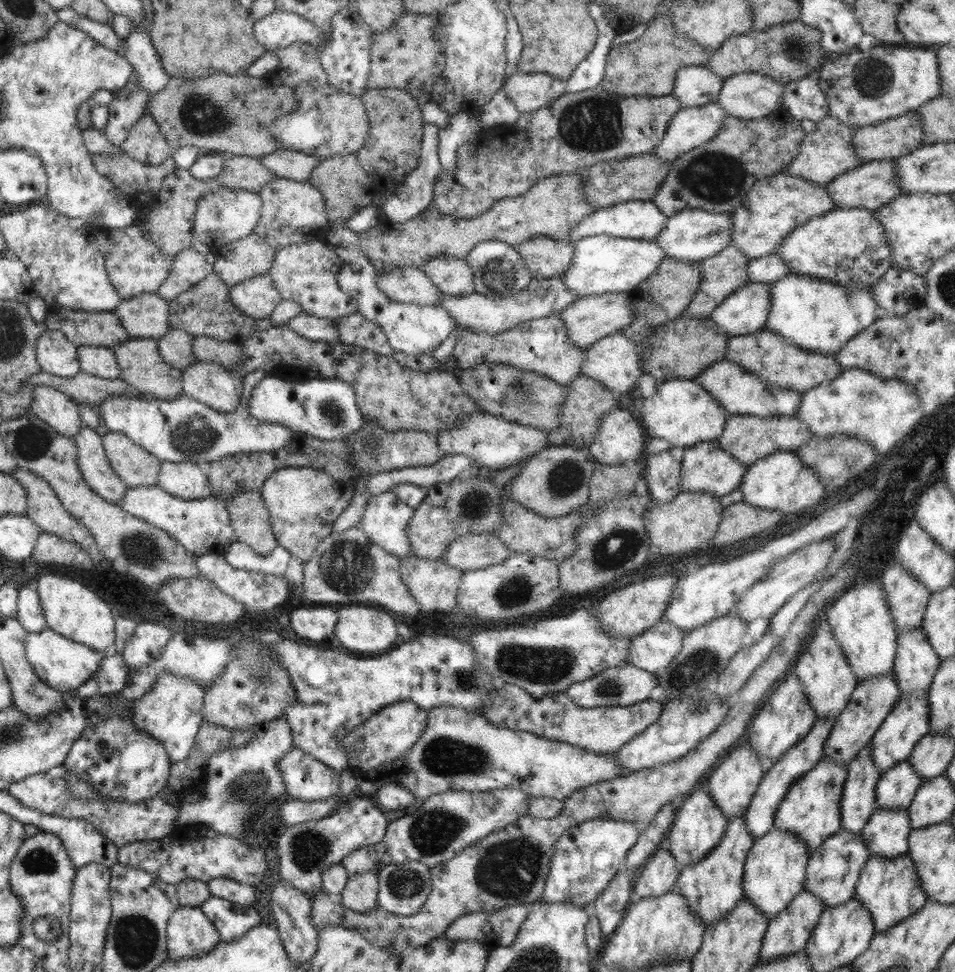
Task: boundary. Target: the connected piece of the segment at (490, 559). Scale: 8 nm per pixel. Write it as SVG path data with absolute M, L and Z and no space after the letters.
M470 533L454 539L442 560L461 571L469 571L500 564L511 553L494 533Z

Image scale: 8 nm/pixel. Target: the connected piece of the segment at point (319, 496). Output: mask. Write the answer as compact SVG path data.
M310 467L276 469L260 491L269 510L269 521L277 544L305 563L322 539L331 533L334 521L349 505L355 486L354 481L340 482L328 473Z

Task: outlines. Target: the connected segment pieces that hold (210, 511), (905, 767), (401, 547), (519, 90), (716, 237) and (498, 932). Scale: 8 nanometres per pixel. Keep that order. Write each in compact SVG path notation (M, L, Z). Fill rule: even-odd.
M127 487L118 506L129 515L161 528L166 534L177 540L184 549L194 555L217 553L223 554L229 544L236 542L238 537L230 524L231 512L225 502L215 497L186 500L168 494L163 488Z
M904 759L880 775L876 785L876 805L882 809L908 809L923 778Z
M388 491L371 496L365 504L360 528L366 536L386 552L399 559L413 556L407 537L407 524L414 509Z
M516 71L506 77L503 89L521 113L531 113L563 95L565 86L565 82L546 73Z
M700 209L685 210L668 218L665 227L660 231L654 244L664 250L665 257L700 262L724 251L730 245L733 233L731 214L716 214Z
M525 904L507 906L499 911L462 915L448 925L446 940L470 940L490 950L514 944L520 925L528 916Z

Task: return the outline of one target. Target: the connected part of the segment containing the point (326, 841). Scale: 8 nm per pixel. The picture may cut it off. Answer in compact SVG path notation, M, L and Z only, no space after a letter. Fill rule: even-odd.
M352 796L344 801L338 809L335 809L324 818L307 820L306 822L286 827L286 830L280 834L279 842L276 842L280 859L278 874L280 874L280 878L285 884L287 882L290 886L301 890L309 896L321 892L323 888L321 879L323 869L328 868L330 865L341 863L347 854L352 854L352 851L357 848L380 842L387 831L388 823L384 816L384 810L374 800Z

